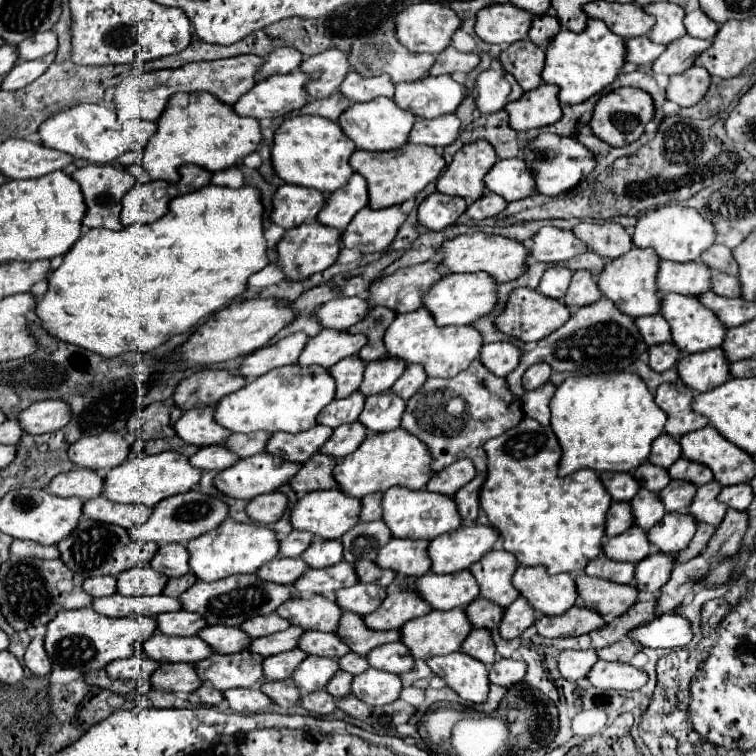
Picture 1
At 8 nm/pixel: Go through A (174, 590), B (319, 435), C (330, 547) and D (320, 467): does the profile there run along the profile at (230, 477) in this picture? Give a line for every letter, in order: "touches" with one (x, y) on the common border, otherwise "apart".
A: apart
B: touches (282, 458)
C: apart
D: touches (295, 474)

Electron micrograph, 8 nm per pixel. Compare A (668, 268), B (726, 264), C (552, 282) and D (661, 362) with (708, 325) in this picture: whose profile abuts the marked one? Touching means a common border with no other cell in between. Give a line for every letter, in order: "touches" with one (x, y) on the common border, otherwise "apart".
A: touches (680, 294)
B: apart
C: apart
D: touches (676, 348)

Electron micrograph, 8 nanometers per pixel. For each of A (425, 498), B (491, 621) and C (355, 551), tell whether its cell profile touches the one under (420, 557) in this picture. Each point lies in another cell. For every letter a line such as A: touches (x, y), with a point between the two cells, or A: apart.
A: touches (412, 538)
B: apart
C: touches (381, 548)

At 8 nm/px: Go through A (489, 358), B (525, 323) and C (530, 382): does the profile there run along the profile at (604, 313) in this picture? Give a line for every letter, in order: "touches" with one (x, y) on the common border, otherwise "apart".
A: touches (516, 368)
B: touches (558, 328)
C: touches (529, 367)

